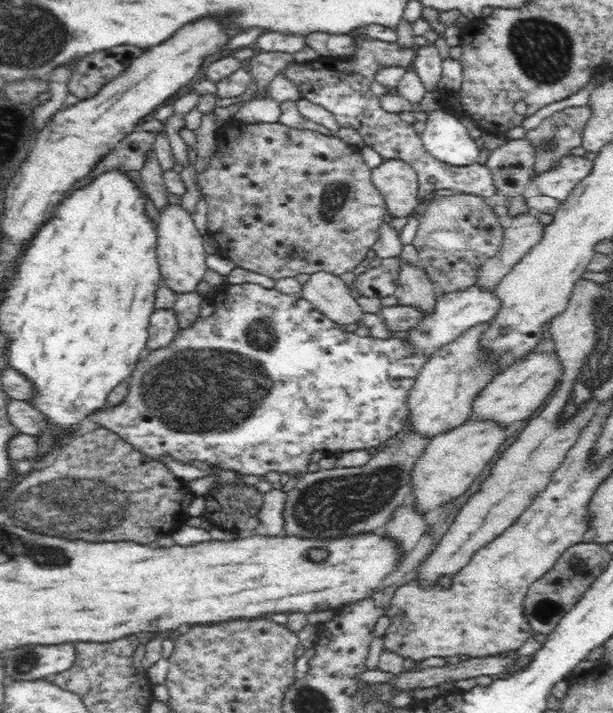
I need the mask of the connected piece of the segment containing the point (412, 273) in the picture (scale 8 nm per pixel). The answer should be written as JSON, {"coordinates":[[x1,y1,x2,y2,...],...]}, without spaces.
{"coordinates":[[399,258,399,284,396,292,380,302,380,308,390,306,409,307,414,305,425,312,430,312,436,302,435,283,427,269,420,264,412,264,404,258]]}

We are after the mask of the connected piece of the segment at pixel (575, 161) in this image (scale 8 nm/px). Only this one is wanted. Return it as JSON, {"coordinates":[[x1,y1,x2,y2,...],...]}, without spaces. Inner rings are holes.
{"coordinates":[[571,155,563,158,553,170,540,174,538,178,532,177,531,180,541,194,563,202,580,182,592,174,592,170,594,161,583,156]]}

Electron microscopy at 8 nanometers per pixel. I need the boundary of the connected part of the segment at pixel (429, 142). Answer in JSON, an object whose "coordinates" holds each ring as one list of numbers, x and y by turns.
{"coordinates":[[451,111,430,112,421,137,424,148,440,162,452,166,478,164,481,149]]}

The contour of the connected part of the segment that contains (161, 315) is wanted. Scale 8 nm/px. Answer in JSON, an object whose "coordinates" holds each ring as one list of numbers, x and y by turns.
{"coordinates":[[173,308,155,309,149,320,147,347,152,351,165,347,180,329,180,321]]}

